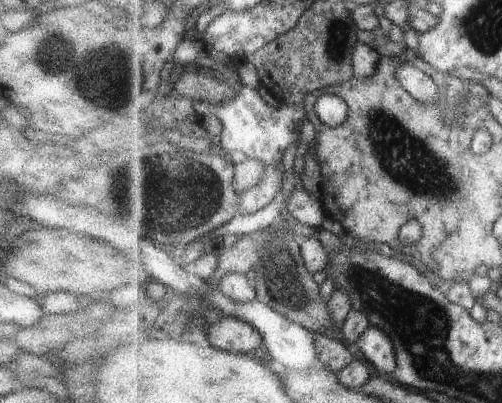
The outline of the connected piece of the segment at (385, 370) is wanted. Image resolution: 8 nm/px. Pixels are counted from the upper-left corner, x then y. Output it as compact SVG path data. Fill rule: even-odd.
M371 325L355 343L361 355L375 366L381 376L389 377L397 368L394 340L381 327Z

